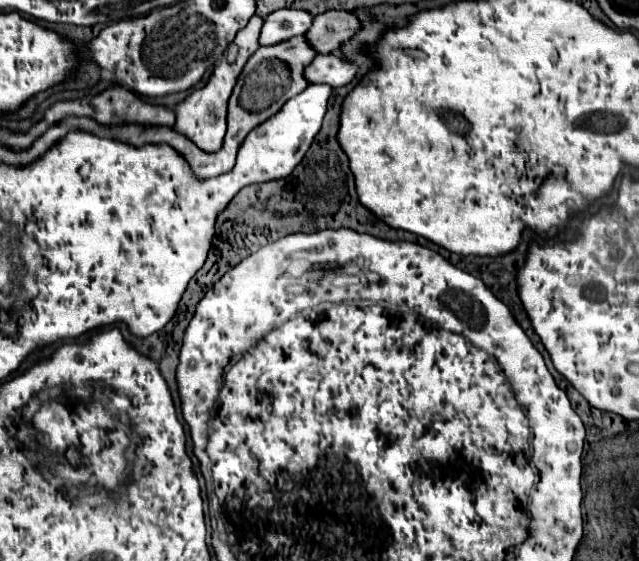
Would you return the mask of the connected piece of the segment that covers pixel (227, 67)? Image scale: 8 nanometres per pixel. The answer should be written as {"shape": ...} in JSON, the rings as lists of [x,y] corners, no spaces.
{"shape":[[[253,16],[249,20],[249,24],[237,32],[233,44],[239,48],[237,52],[237,58],[233,62],[227,62],[227,60],[221,60],[213,74],[209,76],[207,84],[193,90],[181,104],[177,104],[173,108],[175,112],[175,124],[173,124],[173,130],[187,136],[195,146],[199,146],[203,152],[217,152],[223,144],[223,136],[225,136],[225,130],[227,130],[227,100],[231,96],[231,88],[235,86],[235,80],[239,76],[239,72],[243,70],[243,64],[247,62],[247,56],[251,56],[251,52],[255,52],[259,48],[257,44],[257,36],[259,36],[259,28],[263,24],[263,18],[259,16]]]}

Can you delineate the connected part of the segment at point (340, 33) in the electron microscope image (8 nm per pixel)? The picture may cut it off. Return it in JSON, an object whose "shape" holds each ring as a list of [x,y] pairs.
{"shape":[[[327,10],[323,14],[313,16],[313,24],[307,30],[307,44],[317,54],[329,54],[339,48],[343,40],[351,36],[359,28],[359,20],[355,14],[345,10]]]}

